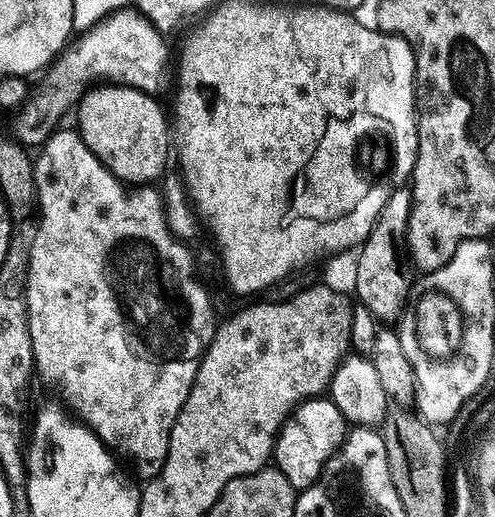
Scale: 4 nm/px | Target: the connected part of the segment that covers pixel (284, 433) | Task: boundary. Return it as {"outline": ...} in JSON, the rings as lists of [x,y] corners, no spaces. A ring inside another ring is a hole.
{"outline":[[[330,398],[305,400],[279,429],[273,453],[274,467],[279,468],[281,474],[285,474],[285,478],[289,478],[296,490],[308,488],[313,482],[317,482],[329,458],[343,445],[348,431],[347,419],[343,417],[341,410],[337,410]]]}

